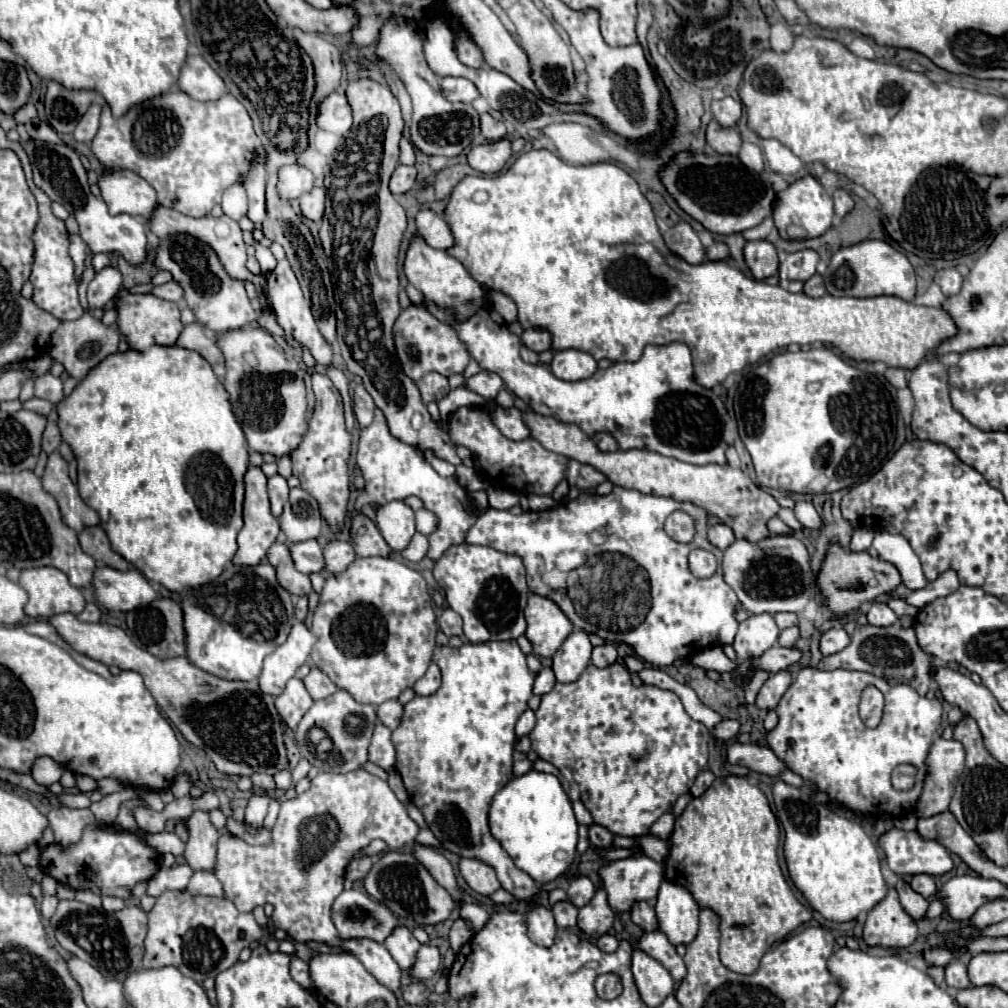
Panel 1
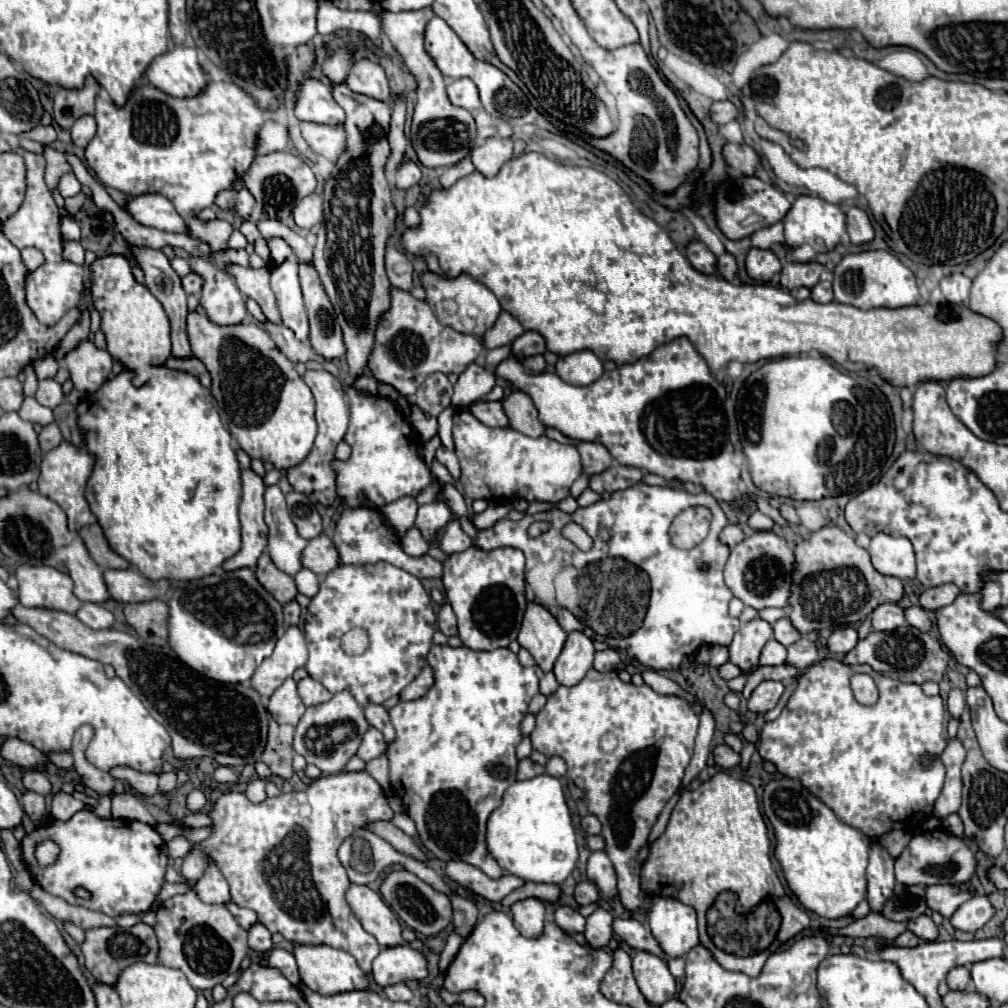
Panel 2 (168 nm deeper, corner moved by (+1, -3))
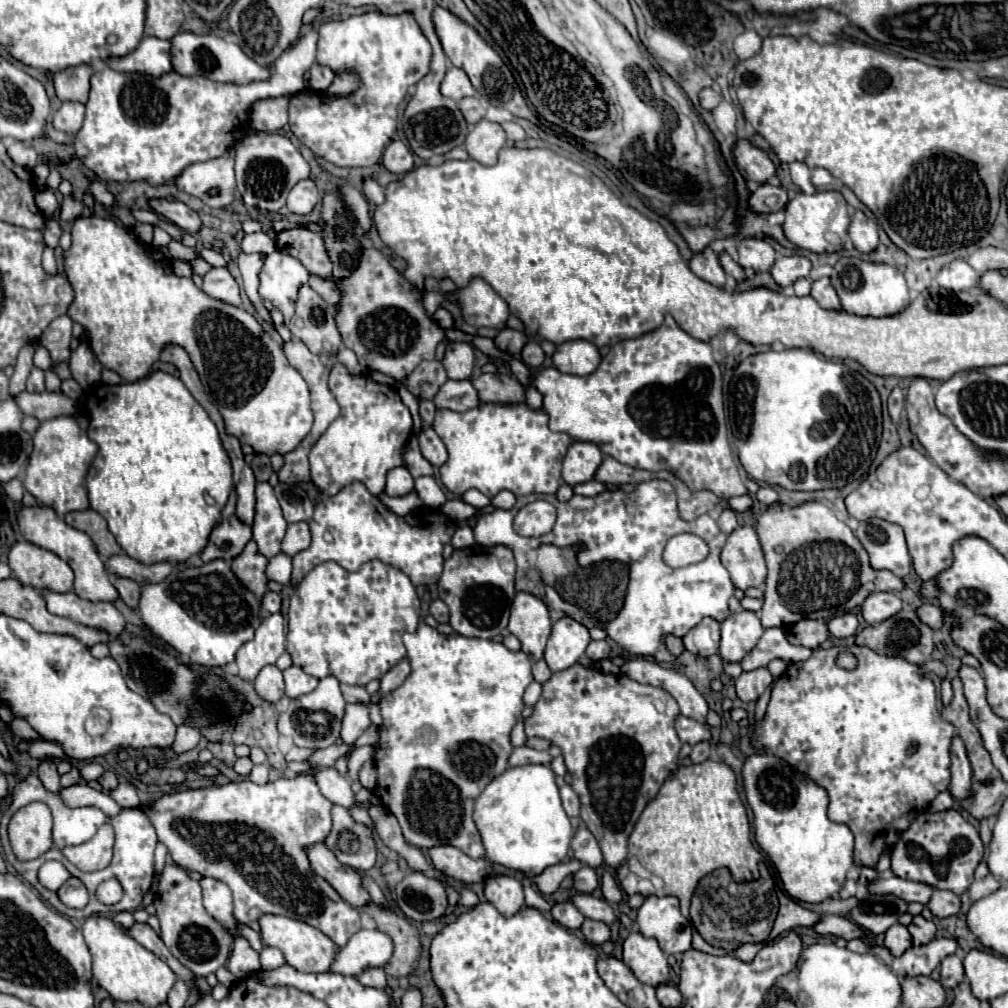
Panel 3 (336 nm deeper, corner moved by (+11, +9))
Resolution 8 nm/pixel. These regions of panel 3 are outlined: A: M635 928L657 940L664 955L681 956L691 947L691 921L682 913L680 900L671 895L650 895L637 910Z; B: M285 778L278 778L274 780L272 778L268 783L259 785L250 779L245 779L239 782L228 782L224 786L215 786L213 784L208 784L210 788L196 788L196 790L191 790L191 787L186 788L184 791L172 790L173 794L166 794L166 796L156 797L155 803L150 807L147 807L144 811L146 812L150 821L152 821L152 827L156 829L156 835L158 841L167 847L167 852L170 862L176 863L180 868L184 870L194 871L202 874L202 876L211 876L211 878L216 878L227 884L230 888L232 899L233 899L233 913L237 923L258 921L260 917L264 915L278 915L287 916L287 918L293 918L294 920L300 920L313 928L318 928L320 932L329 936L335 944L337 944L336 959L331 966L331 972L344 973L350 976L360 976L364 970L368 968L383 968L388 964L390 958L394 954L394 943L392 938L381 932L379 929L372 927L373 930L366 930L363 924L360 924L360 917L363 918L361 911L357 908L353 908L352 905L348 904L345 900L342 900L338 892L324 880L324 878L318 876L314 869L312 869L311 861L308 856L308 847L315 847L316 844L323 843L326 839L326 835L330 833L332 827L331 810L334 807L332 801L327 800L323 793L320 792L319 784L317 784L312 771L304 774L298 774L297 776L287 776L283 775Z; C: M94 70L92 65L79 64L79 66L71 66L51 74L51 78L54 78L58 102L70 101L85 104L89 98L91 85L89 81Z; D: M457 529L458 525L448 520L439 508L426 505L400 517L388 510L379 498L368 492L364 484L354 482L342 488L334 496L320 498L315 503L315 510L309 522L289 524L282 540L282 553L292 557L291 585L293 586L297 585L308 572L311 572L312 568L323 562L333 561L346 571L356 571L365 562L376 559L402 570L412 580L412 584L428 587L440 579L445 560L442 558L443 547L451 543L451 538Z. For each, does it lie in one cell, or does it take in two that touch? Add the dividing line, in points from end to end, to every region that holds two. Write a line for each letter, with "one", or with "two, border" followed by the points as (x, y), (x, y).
A: one
B: two, border (363, 927), (342, 947), (337, 947)
C: one
D: two, border (309, 522), (311, 541), (307, 547), (298, 551), (292, 557)

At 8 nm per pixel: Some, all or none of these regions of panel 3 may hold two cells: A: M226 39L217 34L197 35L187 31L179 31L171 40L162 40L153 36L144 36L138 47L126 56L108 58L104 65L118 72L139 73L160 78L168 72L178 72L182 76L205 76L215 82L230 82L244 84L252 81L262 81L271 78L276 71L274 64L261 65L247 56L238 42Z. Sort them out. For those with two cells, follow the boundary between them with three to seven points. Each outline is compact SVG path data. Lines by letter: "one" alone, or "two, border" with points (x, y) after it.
A: two, border (171, 40), (171, 64), (173, 70)

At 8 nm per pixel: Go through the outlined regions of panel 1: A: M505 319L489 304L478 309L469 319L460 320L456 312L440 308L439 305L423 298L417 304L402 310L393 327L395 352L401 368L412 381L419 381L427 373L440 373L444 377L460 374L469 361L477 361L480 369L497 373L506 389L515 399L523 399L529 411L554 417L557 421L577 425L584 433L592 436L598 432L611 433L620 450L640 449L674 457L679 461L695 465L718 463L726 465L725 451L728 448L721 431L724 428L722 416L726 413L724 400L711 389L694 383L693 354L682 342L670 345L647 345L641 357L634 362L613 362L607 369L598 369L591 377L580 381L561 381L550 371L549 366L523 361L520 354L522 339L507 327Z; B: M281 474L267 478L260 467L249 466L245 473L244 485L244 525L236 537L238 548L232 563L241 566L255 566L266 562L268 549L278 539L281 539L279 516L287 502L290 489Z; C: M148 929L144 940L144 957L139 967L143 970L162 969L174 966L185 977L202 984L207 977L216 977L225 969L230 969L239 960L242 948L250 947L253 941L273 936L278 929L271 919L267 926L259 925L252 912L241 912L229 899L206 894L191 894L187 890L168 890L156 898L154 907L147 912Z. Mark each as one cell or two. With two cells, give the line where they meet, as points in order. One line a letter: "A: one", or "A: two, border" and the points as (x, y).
A: two, border (415, 304), (423, 306), (440, 321), (451, 325), (471, 359)
B: two, border (268, 478), (267, 496), (270, 510), (278, 517)
C: one

